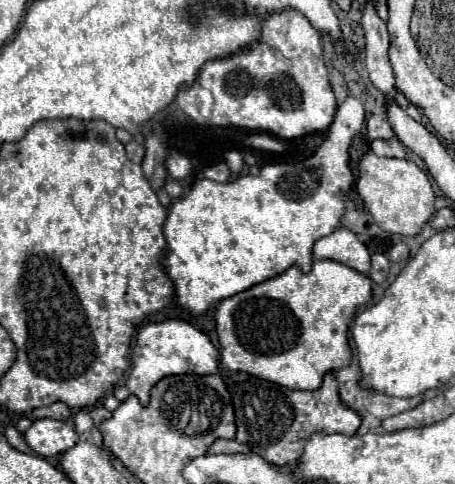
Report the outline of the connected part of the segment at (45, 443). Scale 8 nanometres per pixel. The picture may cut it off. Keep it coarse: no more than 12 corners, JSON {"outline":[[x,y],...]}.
{"outline":[[35,420],[23,438],[51,458],[79,440],[73,424]]}

